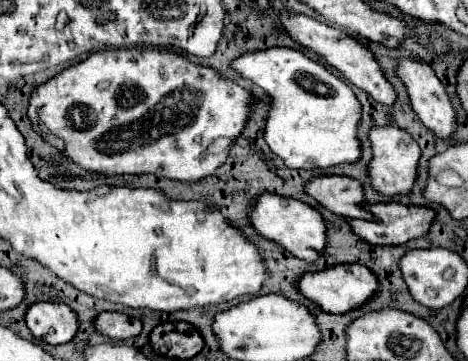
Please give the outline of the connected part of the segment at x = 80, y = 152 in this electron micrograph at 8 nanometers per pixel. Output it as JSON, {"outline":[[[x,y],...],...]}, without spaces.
{"outline":[[[140,46],[100,50],[66,68],[34,90],[28,118],[46,142],[88,170],[100,174],[156,174],[162,168],[162,178],[196,182],[214,174],[228,156],[228,152],[210,154],[208,144],[218,136],[236,140],[248,124],[254,102],[256,96],[252,92],[240,88],[236,82],[224,80],[210,66],[194,64],[186,56],[164,48]]]}

